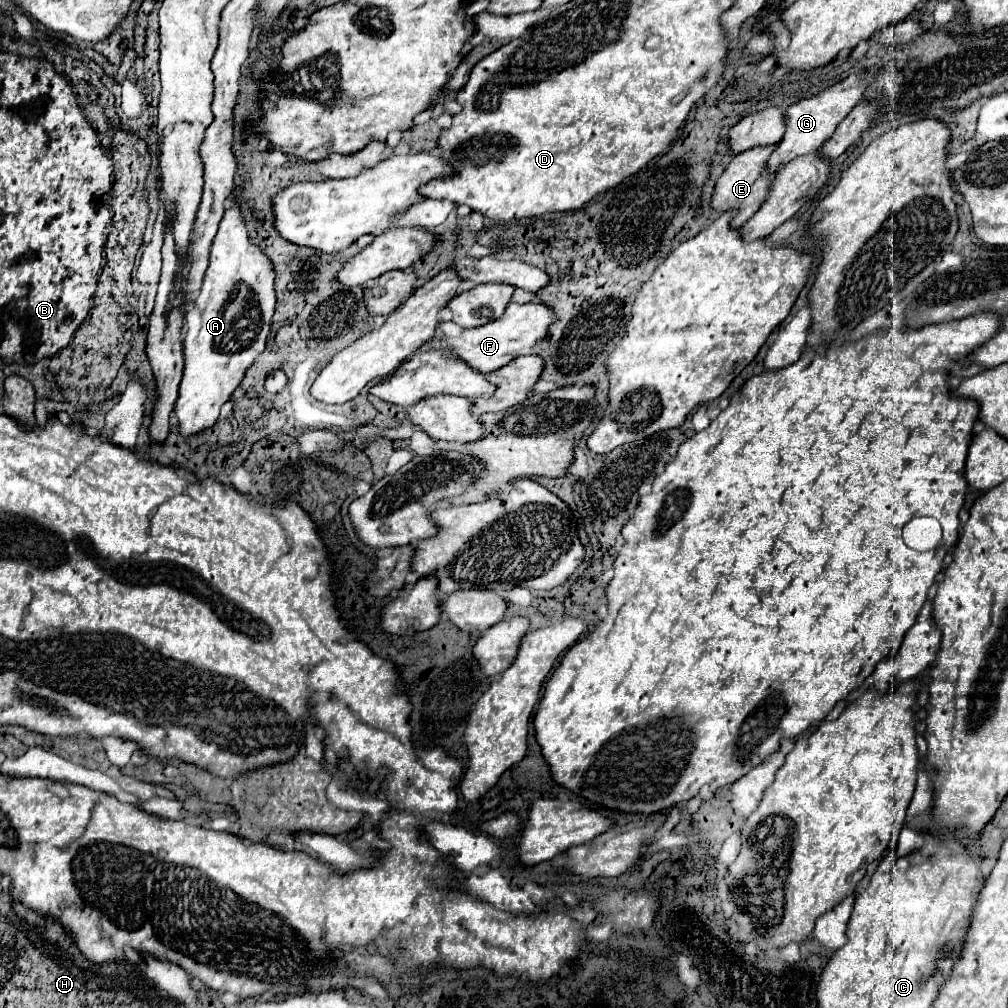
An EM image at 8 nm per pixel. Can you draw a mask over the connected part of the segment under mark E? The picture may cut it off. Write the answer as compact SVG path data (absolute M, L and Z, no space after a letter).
M768 146L768 148L754 148L748 152L738 154L722 172L722 176L716 180L714 186L714 194L710 200L710 208L714 212L728 212L728 210L736 210L734 218L730 220L732 228L740 228L754 212L756 208L760 208L760 204L764 202L764 196L768 194L770 182L772 178L768 176L766 168L764 168L764 160L768 160L768 156L772 154L772 148L776 146Z

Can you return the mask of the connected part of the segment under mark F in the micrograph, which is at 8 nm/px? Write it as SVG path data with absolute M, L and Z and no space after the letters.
M512 302L512 304L508 304L506 312L500 318L496 318L484 326L478 326L478 328L462 330L454 338L442 338L438 346L448 350L452 358L458 358L458 360L466 362L470 368L474 368L482 374L488 374L488 372L508 364L508 360L512 360L520 354L528 354L532 350L532 346L538 344L546 336L548 326L552 324L552 318L554 318L554 312L540 302L528 302L528 304Z

